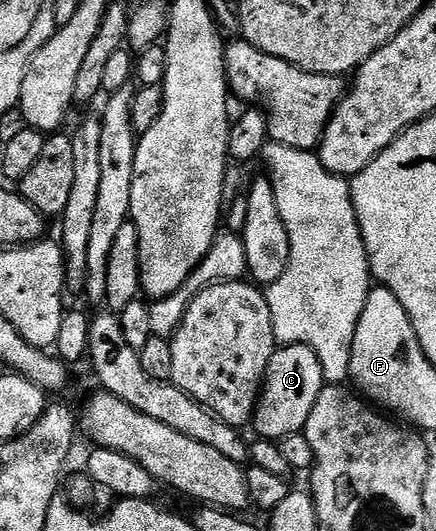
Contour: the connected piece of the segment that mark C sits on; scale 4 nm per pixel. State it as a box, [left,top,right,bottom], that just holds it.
[253,344,325,442]

